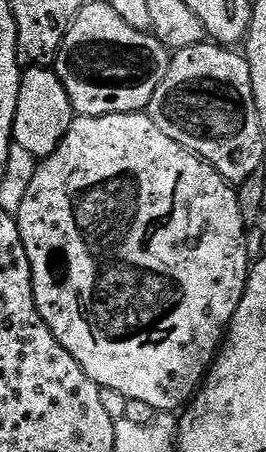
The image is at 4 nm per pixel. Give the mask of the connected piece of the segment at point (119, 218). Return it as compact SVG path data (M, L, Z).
M146 111L100 117L76 116L65 139L61 139L57 151L36 164L33 183L29 183L29 192L25 195L25 203L21 203L17 220L21 243L25 243L25 251L31 264L35 302L41 319L45 319L49 331L53 331L57 343L61 343L61 347L65 347L65 351L69 351L69 355L77 359L85 375L96 381L100 389L112 389L127 401L138 399L141 403L149 403L149 407L157 411L182 410L204 384L211 366L221 352L227 328L231 326L243 292L247 289L248 226L241 215L238 192L231 182L226 181L196 153L190 153L185 147L181 147L181 143L173 143L173 139L169 139L169 135L165 135L165 131L161 131L161 127L153 123Z

